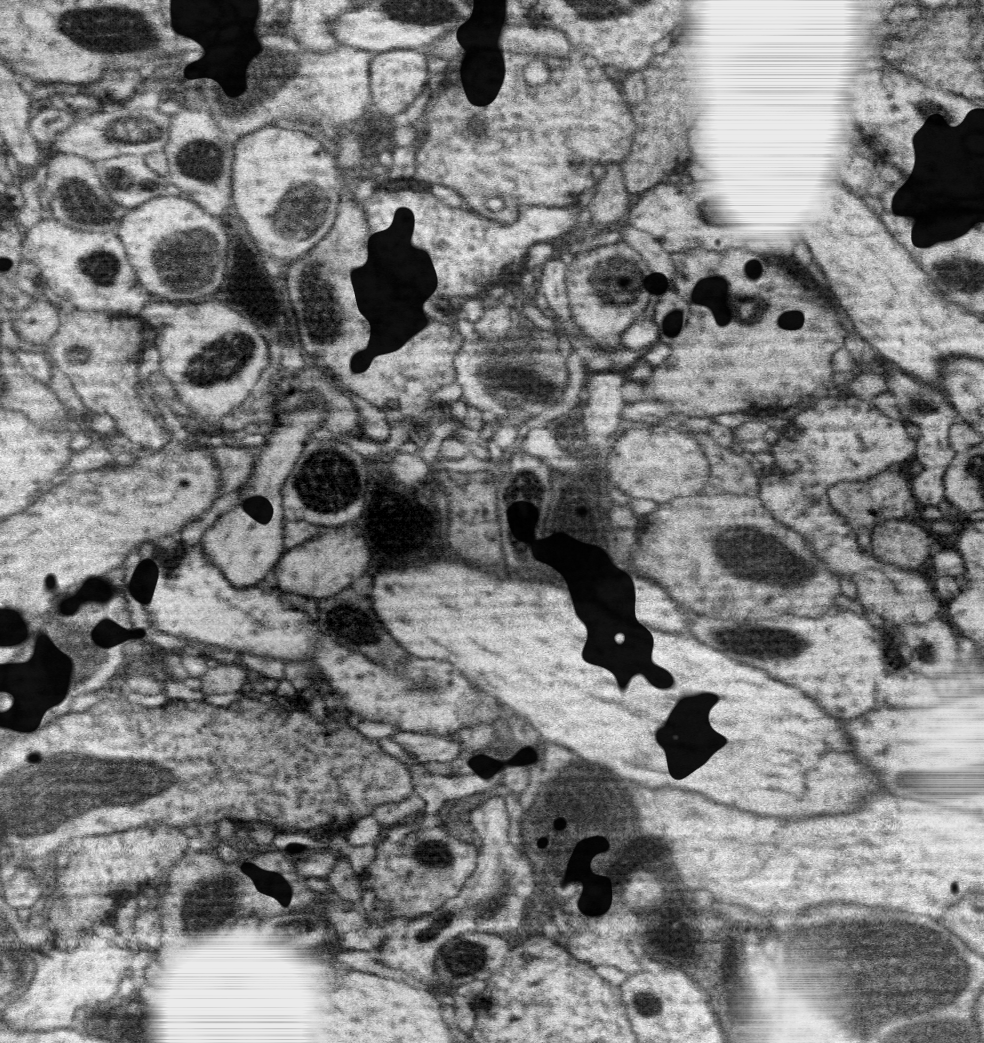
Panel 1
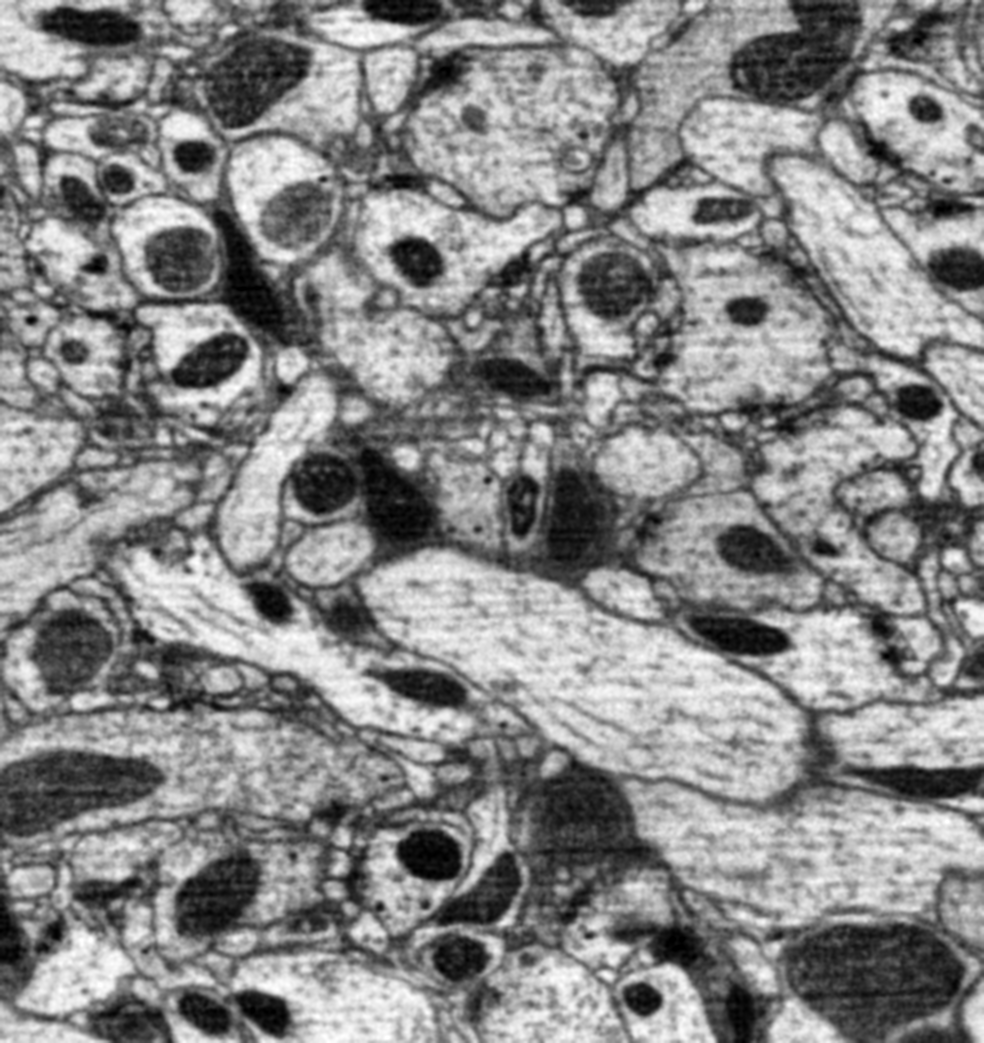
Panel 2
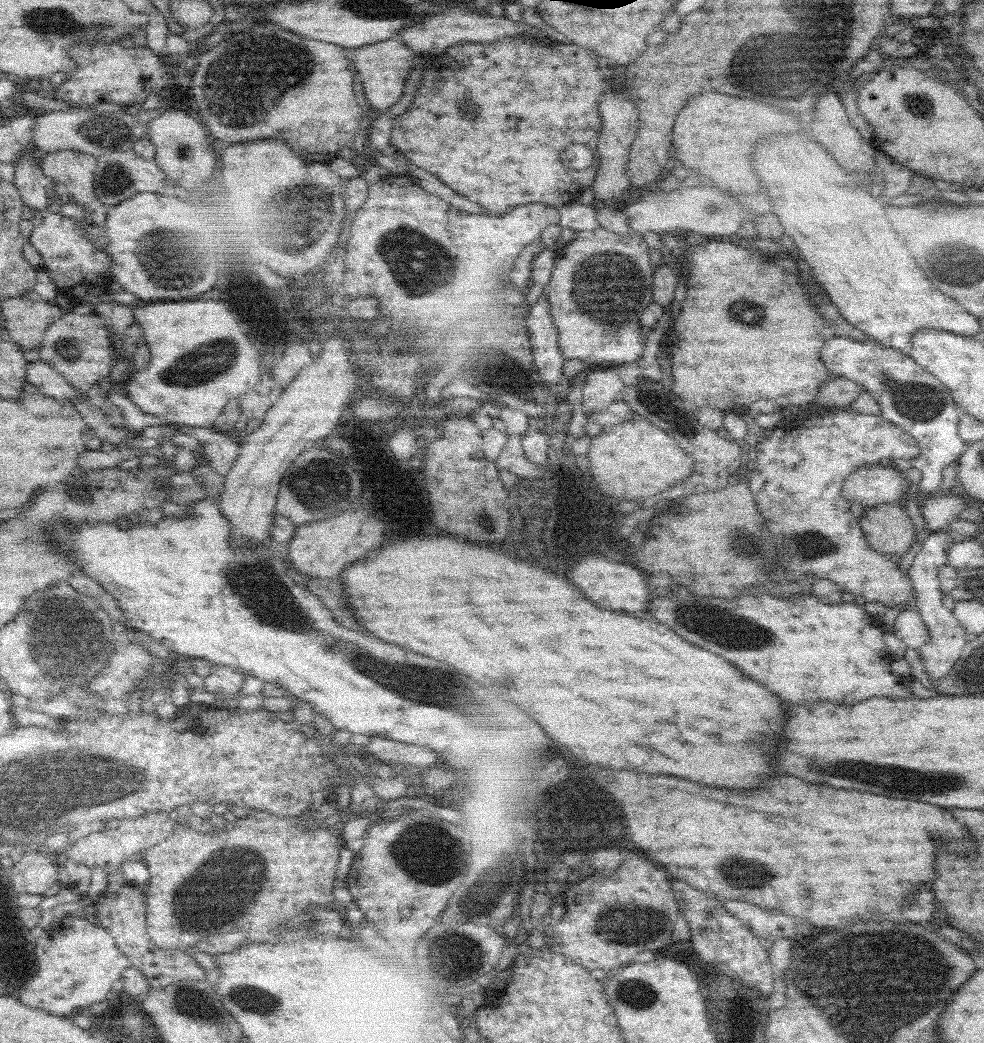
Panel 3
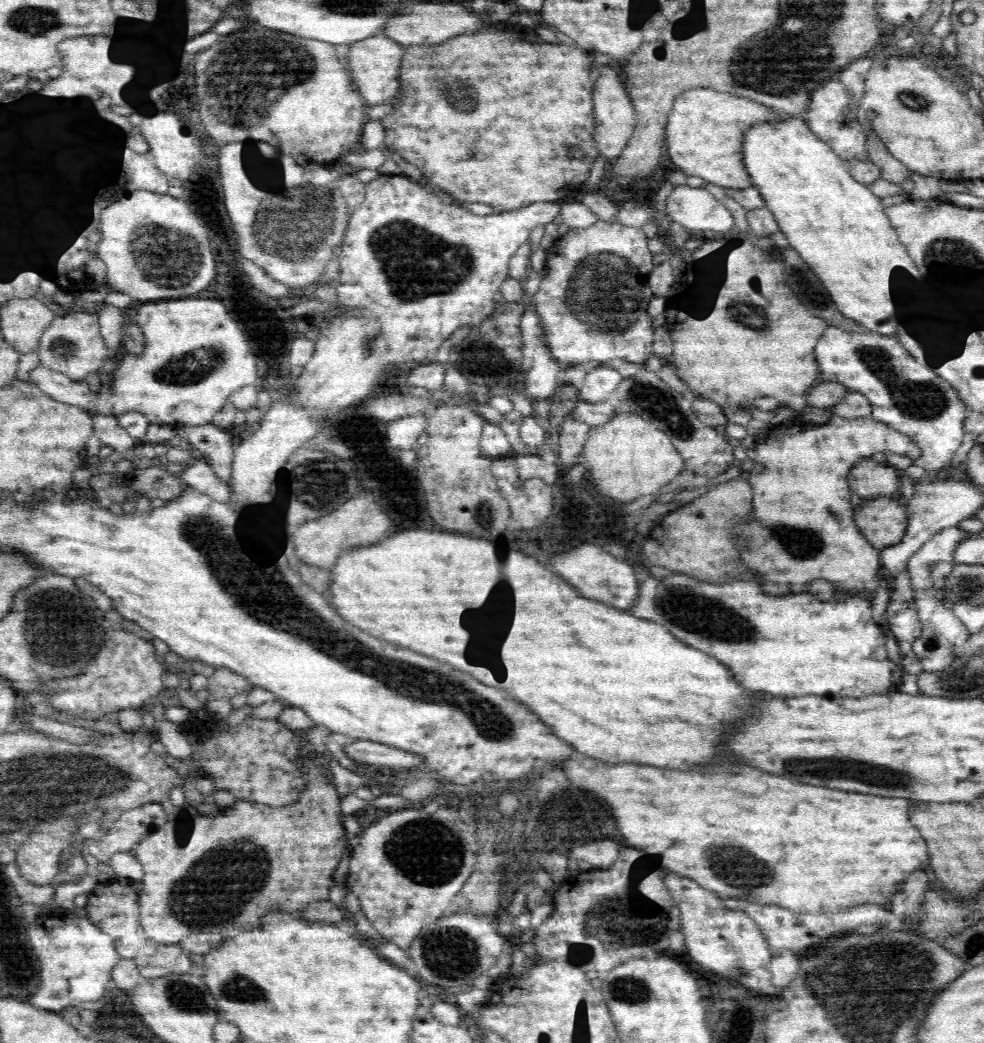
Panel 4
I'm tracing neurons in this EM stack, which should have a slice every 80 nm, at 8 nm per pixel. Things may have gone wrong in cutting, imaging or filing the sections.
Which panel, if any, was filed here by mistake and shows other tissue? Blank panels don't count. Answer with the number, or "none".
none

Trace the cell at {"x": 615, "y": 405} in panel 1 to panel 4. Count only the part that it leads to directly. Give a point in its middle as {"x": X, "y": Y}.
{"x": 603, "y": 381}

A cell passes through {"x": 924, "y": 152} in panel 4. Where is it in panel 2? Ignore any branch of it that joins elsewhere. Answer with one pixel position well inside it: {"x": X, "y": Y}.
{"x": 915, "y": 125}

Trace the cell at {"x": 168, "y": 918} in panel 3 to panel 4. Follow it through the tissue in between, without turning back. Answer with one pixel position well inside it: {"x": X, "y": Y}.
{"x": 194, "y": 873}

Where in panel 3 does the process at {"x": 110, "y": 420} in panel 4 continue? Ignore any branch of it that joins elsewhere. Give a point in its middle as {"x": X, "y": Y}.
{"x": 102, "y": 426}

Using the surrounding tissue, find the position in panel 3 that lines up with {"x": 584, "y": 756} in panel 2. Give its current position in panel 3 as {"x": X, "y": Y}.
{"x": 584, "y": 756}

